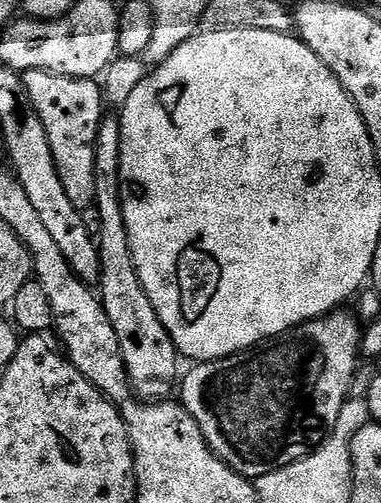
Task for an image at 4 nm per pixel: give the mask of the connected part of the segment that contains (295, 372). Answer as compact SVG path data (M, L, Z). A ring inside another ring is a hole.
M338 310L318 320L309 320L284 336L267 340L247 352L204 361L190 367L193 369L186 376L184 373L179 384L180 403L185 405L191 418L199 422L209 449L227 467L235 469L240 476L266 476L302 460L329 439L345 401L350 399L353 375L361 356L363 324L345 311Z

